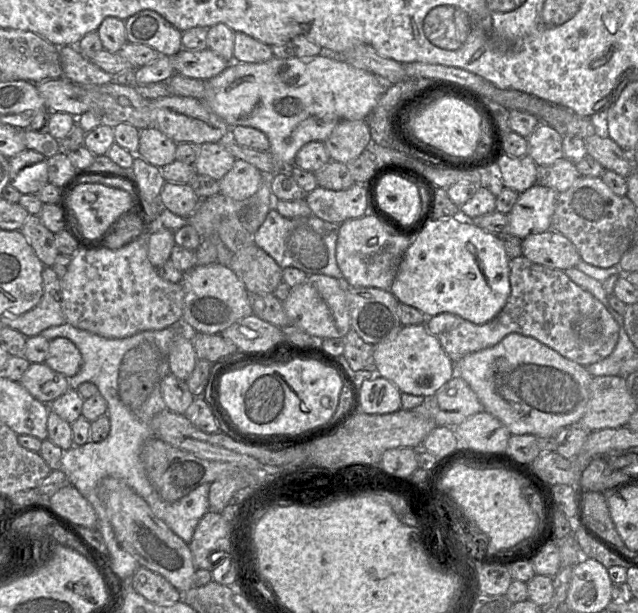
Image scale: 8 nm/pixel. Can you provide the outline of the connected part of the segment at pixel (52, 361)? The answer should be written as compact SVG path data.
M57 337L50 340L49 350L44 363L52 370L71 378L82 367L82 355L71 340Z

